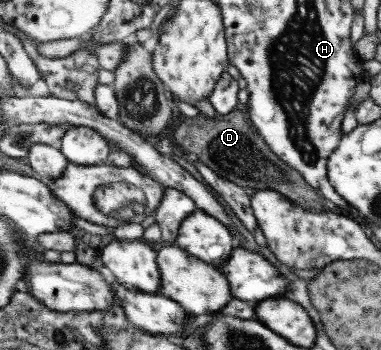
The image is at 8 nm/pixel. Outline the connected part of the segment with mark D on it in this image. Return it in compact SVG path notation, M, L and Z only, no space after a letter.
M239 111L227 115L219 115L217 120L208 119L201 114L198 117L187 117L174 129L174 139L190 153L192 158L198 158L205 165L216 171L221 177L239 184L249 192L268 189L277 190L285 194L292 202L312 212L331 212L334 210L328 205L322 195L319 195L292 167L285 165L257 135L255 126Z

